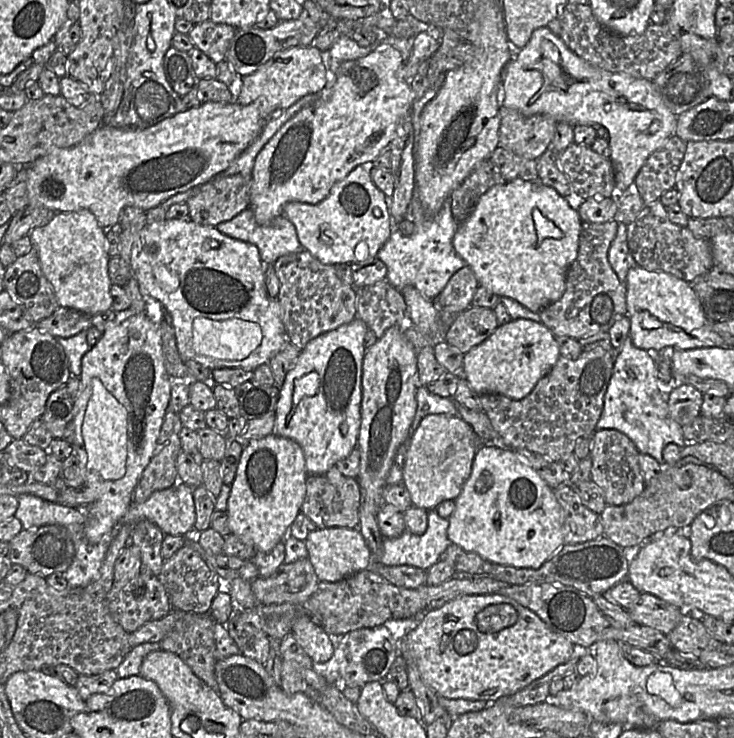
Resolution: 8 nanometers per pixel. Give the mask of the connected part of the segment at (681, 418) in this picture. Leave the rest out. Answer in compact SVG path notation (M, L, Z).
M685 383L669 394L669 416L683 427L700 415L702 403L703 393Z

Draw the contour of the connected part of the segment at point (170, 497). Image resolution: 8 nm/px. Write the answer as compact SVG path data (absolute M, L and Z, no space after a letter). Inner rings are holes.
M181 482L167 489L157 490L142 503L132 502L122 517L121 524L147 519L166 535L186 536L195 533L193 491L194 488Z

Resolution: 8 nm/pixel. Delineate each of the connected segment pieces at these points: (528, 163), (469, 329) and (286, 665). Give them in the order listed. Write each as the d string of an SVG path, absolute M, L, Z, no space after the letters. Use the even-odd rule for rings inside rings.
M501 146L493 151L490 160L499 168L507 182L517 179L525 181L538 180L536 160L523 158Z
M470 306L456 316L445 333L444 341L465 354L486 340L498 326L493 310Z
M292 632L281 641L280 652L282 656L282 674L285 681L281 681L283 690L289 693L305 692L309 686L305 681L308 669L313 669L313 660L296 641Z

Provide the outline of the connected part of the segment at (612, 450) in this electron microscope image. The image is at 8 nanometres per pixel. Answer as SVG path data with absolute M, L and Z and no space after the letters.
M615 429L596 430L591 436L589 457L592 460L591 479L603 491L608 505L630 503L646 489L639 465L639 454L634 443Z

